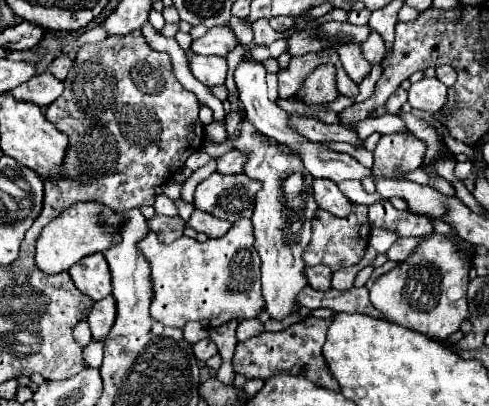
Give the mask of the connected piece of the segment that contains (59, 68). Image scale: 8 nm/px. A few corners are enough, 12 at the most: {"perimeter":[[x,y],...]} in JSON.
{"perimeter":[[58,55],[50,63],[50,71],[56,79],[64,81],[72,59]]}

